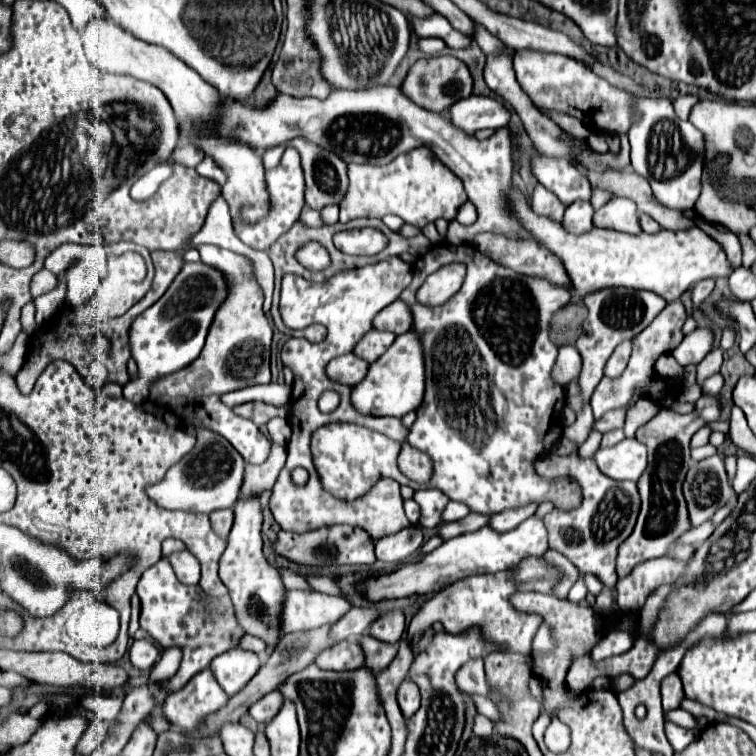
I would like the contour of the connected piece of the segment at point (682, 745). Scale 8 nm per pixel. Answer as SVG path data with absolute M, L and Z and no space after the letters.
M665 720L665 734L667 734L667 740L669 740L669 744L673 746L675 752L685 750L685 748L687 748L691 742L695 742L695 738L697 738L695 730L681 728L681 726L677 726L677 724L669 722L669 720Z

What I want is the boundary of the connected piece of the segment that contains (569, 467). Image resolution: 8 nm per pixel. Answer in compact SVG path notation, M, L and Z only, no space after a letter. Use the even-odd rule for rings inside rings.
M577 450L567 456L549 452L535 462L535 470L545 478L555 478L555 474L571 474L583 488L583 504L579 508L551 510L545 516L545 528L549 532L549 548L559 550L559 554L569 558L581 574L597 574L605 586L615 586L617 548L633 532L639 514L637 484L607 478L595 466L593 456L581 458Z

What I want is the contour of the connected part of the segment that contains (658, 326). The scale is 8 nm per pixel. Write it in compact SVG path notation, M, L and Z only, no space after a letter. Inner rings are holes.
M675 300L671 304L667 304L661 314L641 332L633 338L633 352L631 352L631 358L629 358L629 364L625 368L625 372L619 376L619 378L603 378L599 382L599 386L595 388L593 396L591 396L591 408L593 408L593 416L595 420L599 420L607 410L615 410L615 408L627 408L629 402L633 400L633 394L635 390L641 390L641 396L643 398L651 398L655 402L667 398L667 396L675 396L677 392L677 386L675 384L669 384L665 378L657 376L655 372L655 362L661 354L669 354L673 352L679 342L683 340L683 324L685 324L685 318L687 318L687 312L685 312L685 306L681 300Z

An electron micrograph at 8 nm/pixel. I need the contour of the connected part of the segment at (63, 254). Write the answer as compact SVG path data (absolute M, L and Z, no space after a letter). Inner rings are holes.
M63 244L47 256L45 268L61 276L67 286L67 304L79 306L95 294L103 268L105 250L81 244Z

